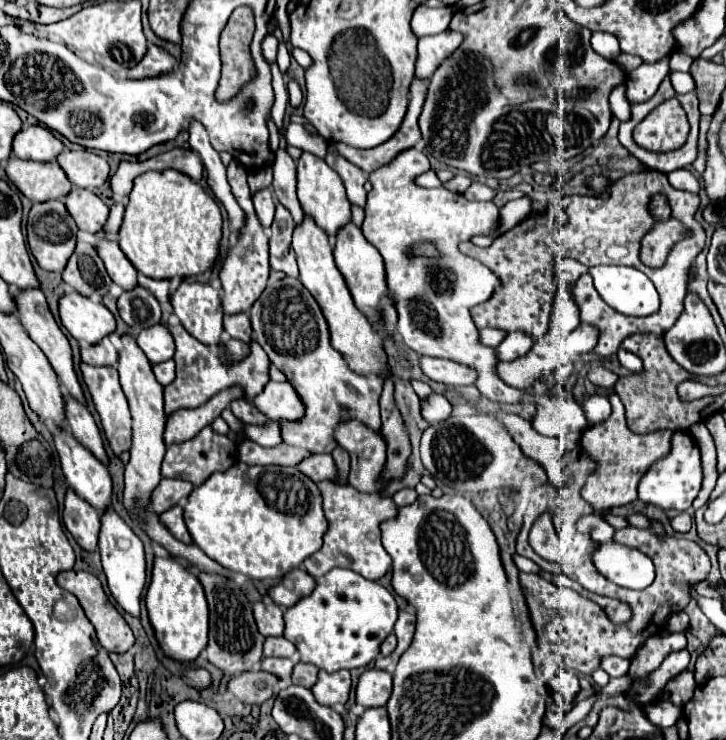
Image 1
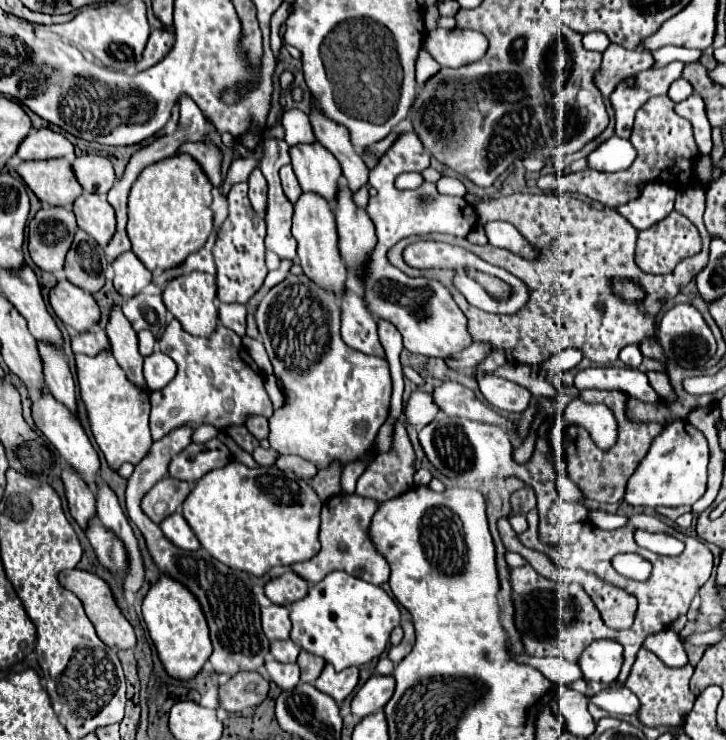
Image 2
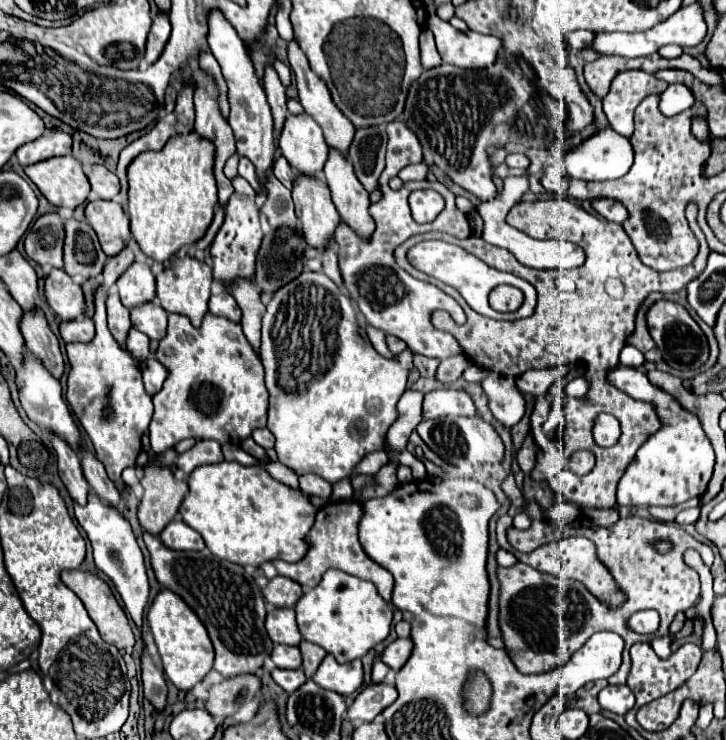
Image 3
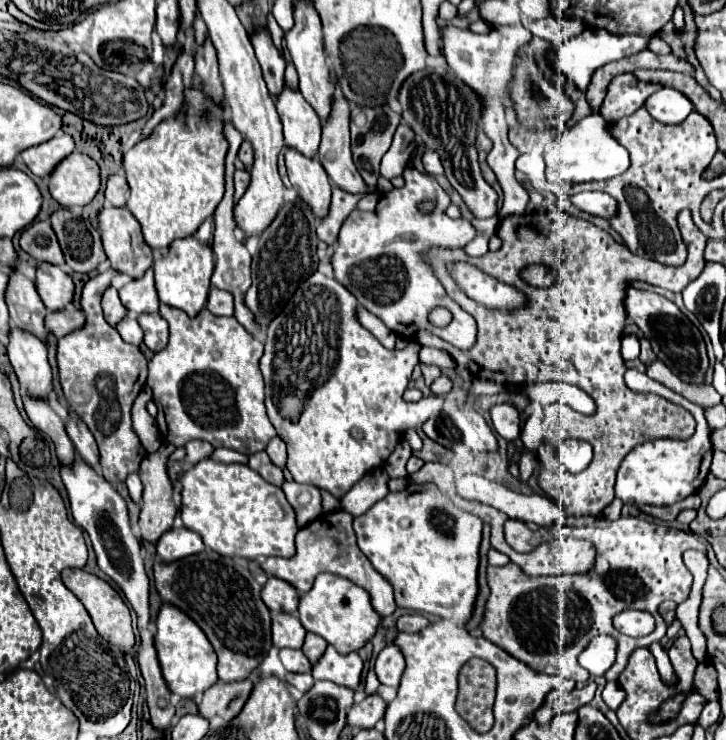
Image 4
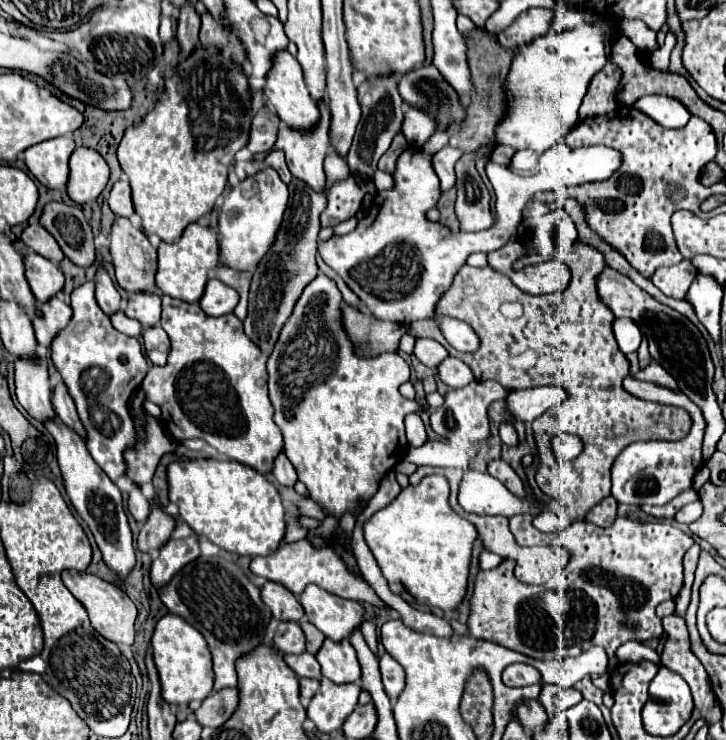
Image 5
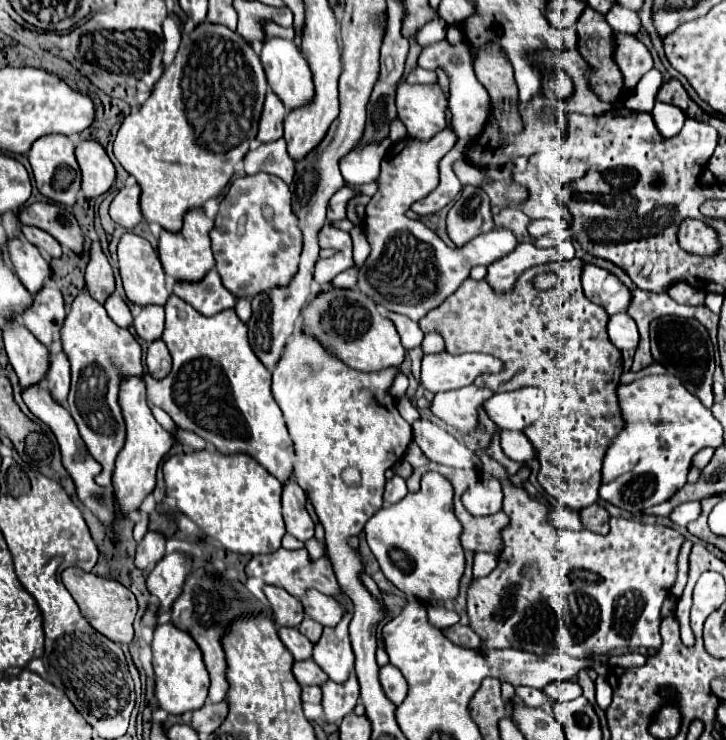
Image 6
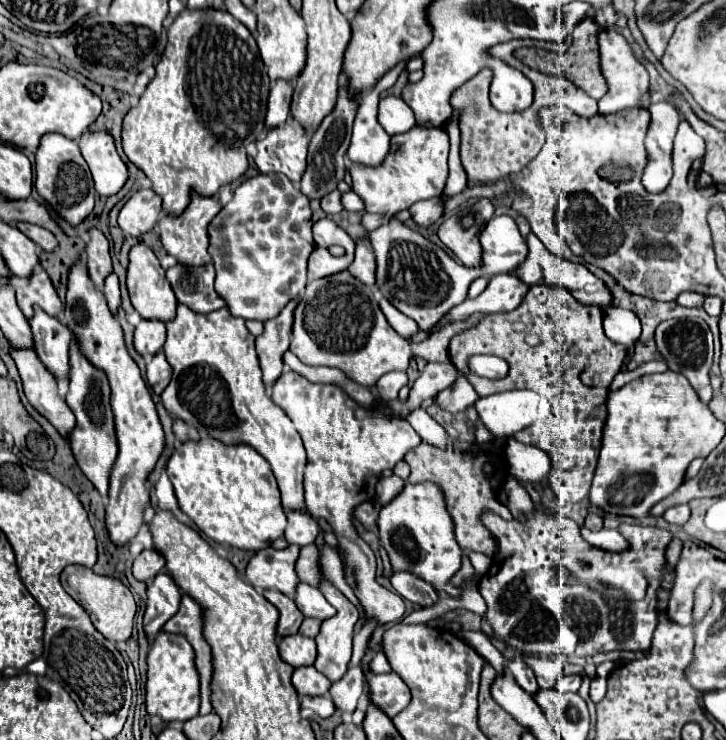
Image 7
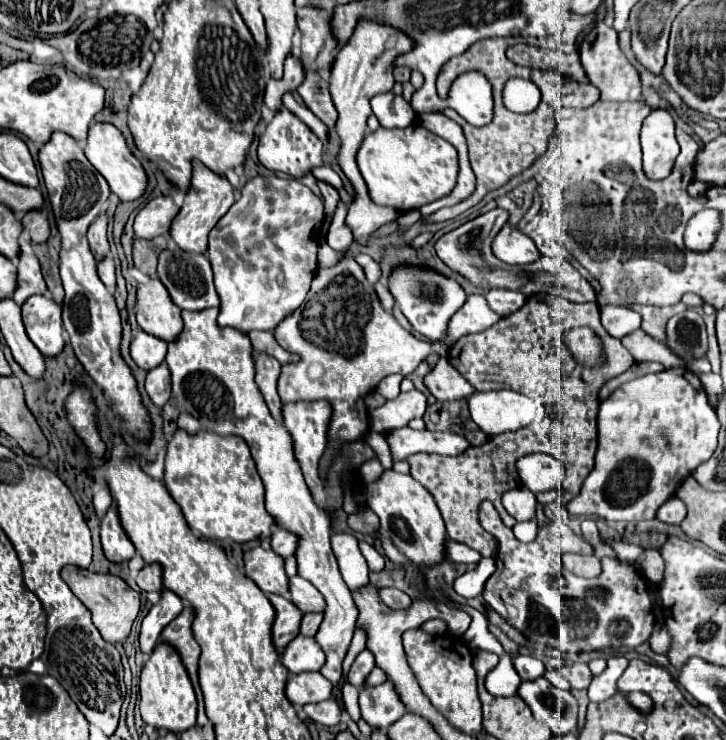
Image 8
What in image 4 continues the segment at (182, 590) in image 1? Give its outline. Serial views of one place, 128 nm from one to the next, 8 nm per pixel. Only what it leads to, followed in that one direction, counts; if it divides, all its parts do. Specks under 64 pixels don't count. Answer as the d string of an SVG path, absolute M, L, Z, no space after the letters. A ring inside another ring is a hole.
M162 604L156 618L156 628L158 628L156 632L158 660L168 688L182 698L192 698L194 694L208 690L218 680L216 652L208 642L206 634L200 630L200 626L188 614L182 614L180 608L172 604Z

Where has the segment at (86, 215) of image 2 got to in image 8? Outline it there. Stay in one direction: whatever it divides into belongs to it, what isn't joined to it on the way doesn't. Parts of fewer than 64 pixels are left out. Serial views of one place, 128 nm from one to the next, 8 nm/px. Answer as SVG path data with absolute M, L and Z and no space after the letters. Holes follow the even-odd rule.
M154 278L148 284L138 284L136 288L136 320L142 330L172 342L182 330L182 316L180 308L172 302L164 284Z

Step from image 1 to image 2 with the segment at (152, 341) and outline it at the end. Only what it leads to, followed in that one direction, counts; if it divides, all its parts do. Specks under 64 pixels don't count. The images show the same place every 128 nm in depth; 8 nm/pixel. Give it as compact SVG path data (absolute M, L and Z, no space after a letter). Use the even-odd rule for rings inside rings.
M148 330L138 332L138 340L140 340L140 354L142 356L150 356L154 352L154 344L156 344L156 336Z

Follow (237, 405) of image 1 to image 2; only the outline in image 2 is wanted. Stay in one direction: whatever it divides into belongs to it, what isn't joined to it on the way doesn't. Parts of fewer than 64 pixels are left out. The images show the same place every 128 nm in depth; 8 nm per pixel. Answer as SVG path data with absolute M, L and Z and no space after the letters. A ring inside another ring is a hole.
M248 416L246 428L248 428L258 440L268 438L268 418L264 418L264 416Z

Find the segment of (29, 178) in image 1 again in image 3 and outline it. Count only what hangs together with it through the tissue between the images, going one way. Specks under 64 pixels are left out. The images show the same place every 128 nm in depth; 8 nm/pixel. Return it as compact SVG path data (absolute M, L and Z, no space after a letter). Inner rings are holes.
M74 156L48 158L24 166L24 172L46 196L46 200L58 208L74 210L88 198L90 184Z

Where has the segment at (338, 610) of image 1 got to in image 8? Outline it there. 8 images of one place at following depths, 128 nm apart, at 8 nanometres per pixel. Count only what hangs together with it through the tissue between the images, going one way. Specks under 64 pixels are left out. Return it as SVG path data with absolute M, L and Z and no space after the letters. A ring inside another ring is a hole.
M294 576L290 578L290 600L304 612L324 612L326 602L324 596L304 578Z

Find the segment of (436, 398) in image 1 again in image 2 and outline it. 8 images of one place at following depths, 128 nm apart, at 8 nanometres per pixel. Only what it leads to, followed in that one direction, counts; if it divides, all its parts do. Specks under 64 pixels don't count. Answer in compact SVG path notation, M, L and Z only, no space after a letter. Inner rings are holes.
M416 390L408 404L406 404L406 414L404 414L404 422L406 424L414 424L418 428L430 424L436 414L440 412L440 408L436 408L436 402L432 400L432 394L428 392L422 392L422 390Z

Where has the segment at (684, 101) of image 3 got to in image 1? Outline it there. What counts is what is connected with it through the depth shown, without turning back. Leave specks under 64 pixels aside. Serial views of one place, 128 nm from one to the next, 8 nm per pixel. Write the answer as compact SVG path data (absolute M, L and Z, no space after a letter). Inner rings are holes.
M670 72L670 82L678 94L686 94L694 90L694 80L688 72Z

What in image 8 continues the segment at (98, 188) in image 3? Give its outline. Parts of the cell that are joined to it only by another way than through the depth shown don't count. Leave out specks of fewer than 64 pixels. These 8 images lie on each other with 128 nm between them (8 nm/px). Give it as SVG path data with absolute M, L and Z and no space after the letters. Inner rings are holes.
M156 196L148 200L134 216L134 234L138 238L156 238L168 232L172 218L178 214L178 206L172 196Z

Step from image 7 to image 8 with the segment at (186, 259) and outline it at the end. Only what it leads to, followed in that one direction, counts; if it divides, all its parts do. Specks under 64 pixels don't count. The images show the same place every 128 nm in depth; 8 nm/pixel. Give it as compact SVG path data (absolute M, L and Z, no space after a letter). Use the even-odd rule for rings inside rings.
M194 164L194 174L192 174L188 194L184 198L184 204L180 206L176 220L172 220L172 228L168 230L168 236L176 242L180 250L204 254L208 250L208 232L228 212L232 204L234 204L234 192L228 180L224 176L210 172L208 168L204 168L204 164Z

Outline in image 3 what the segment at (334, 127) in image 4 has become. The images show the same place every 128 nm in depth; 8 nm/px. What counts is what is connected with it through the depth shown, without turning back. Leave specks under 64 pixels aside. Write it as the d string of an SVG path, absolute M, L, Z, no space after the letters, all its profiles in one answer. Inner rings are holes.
M330 148L330 156L324 166L324 180L332 192L332 202L338 208L342 222L360 238L370 238L376 226L368 212L368 192L358 182L352 164L334 148Z

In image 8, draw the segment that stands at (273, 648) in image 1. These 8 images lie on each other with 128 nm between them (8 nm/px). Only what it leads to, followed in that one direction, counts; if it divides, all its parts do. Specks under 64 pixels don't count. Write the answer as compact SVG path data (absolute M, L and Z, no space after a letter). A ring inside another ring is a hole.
M300 672L292 674L286 684L286 696L294 706L316 704L328 700L332 694L332 684L324 680L320 672Z

